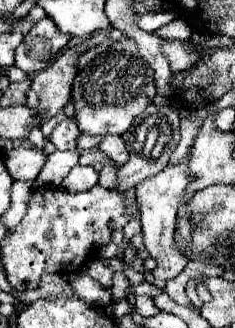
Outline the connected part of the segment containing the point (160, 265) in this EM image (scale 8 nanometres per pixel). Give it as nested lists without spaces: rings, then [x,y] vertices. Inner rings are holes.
[[[188,158],[180,164],[180,166],[166,166],[160,174],[156,176],[150,176],[146,180],[142,180],[134,190],[136,190],[136,202],[138,202],[138,208],[140,208],[140,220],[142,220],[142,234],[144,234],[144,246],[146,250],[150,252],[150,256],[156,260],[156,268],[152,270],[152,276],[154,278],[160,278],[160,280],[170,280],[170,278],[176,278],[184,266],[188,264],[188,260],[174,248],[174,226],[176,226],[176,210],[178,210],[178,204],[180,204],[180,198],[188,186],[188,174],[186,174],[186,162]]]

